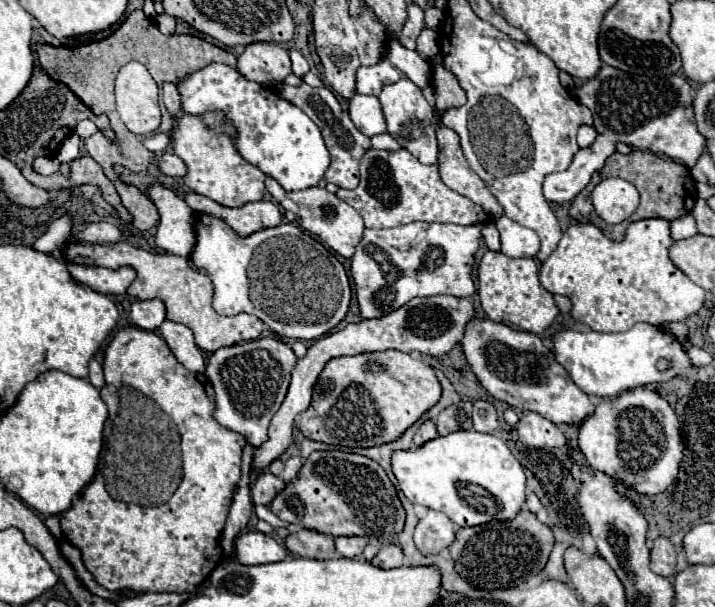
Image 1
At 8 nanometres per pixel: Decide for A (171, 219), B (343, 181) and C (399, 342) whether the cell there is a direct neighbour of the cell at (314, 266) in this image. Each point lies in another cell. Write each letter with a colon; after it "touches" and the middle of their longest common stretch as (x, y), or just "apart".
A: touches (195, 234)
B: apart
C: touches (318, 338)

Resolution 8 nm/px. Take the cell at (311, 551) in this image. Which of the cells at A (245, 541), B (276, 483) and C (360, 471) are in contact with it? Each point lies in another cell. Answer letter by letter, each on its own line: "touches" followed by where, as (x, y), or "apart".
A: touches (287, 548)
B: apart
C: touches (316, 530)

